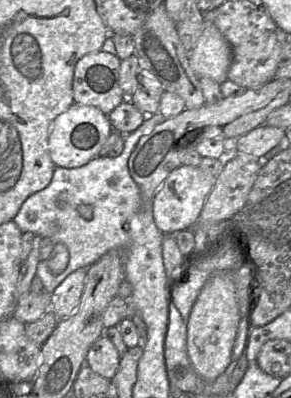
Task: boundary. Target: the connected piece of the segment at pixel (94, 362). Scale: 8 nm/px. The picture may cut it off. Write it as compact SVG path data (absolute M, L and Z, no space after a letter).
M106 335L99 337L90 347L85 364L104 378L112 379L116 374L121 356Z

